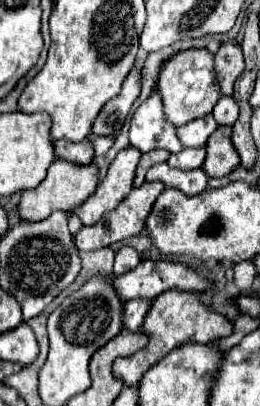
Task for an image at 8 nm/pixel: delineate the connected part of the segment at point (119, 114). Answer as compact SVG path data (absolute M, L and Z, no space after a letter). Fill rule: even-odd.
M134 64L130 74L126 76L126 82L122 84L120 94L110 102L106 102L106 106L102 108L102 114L98 114L92 128L96 136L116 136L122 130L130 114L130 108L140 94L140 86L142 86L142 68L140 64Z

